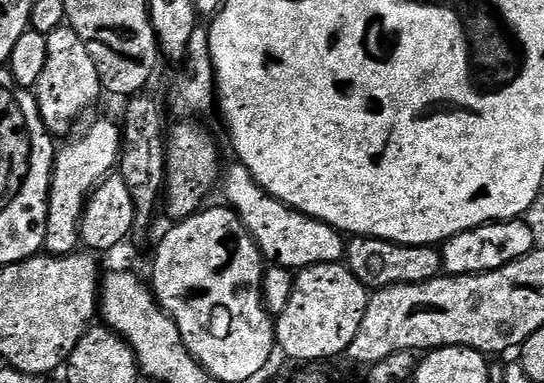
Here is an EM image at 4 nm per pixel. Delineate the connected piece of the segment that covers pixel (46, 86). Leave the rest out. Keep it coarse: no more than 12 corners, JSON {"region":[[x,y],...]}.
{"region":[[47,35],[33,90],[52,138],[66,138],[101,94],[87,42]]}

